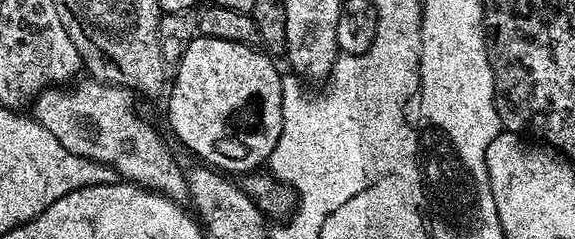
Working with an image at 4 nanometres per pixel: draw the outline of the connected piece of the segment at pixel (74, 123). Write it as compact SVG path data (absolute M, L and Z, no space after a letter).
M90 77L84 80L84 83L76 82L66 89L56 85L40 91L33 104L34 119L49 129L49 133L69 149L69 153L104 163L126 182L157 191L180 205L186 204L189 198L184 170L179 169L179 163L167 148L166 141L135 112L131 104L132 92L126 87L112 87Z

